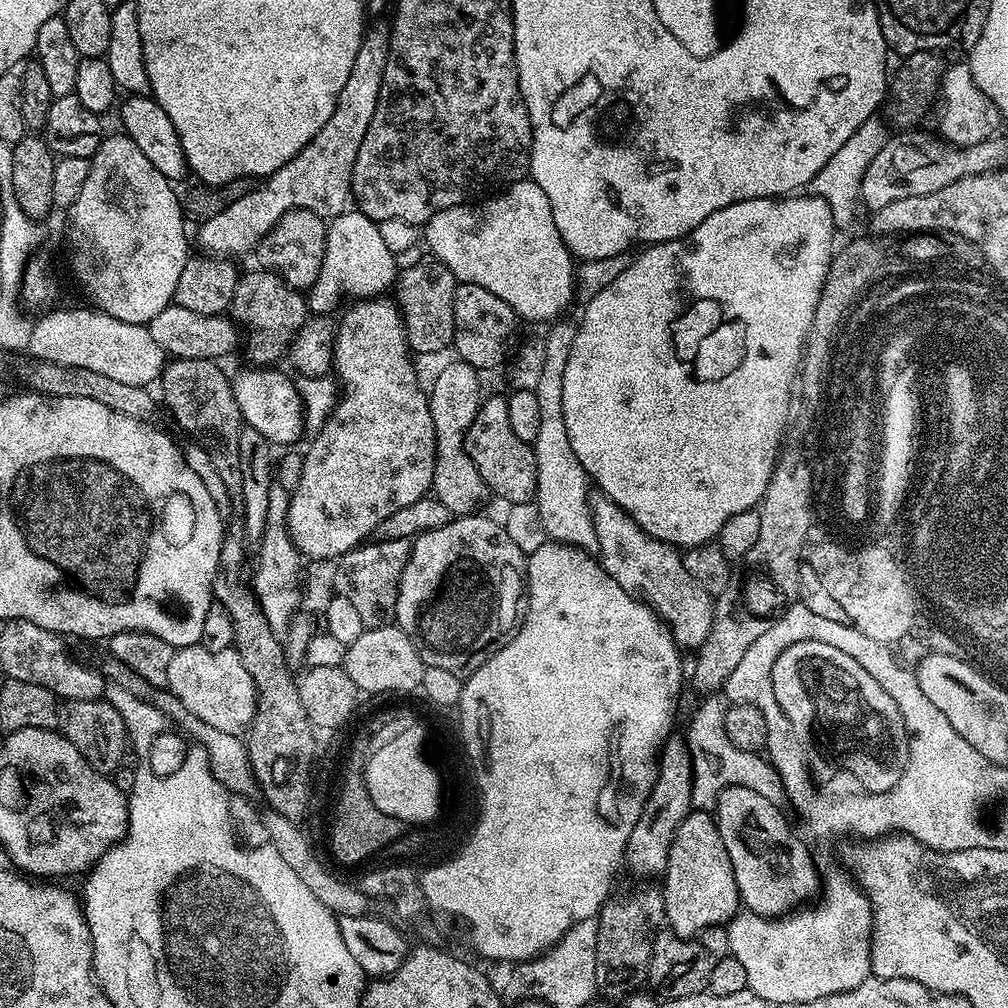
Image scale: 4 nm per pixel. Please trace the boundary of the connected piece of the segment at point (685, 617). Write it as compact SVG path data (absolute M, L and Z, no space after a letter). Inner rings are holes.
M596 494L588 501L594 530L598 534L599 562L606 574L622 590L631 596L642 598L644 603L664 621L664 625L672 631L672 636L681 649L698 650L706 642L712 626L713 597L708 595L694 578L690 578L684 565L683 555L673 545L662 542L626 514L603 494Z

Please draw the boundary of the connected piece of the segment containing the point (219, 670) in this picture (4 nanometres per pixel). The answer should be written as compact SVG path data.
M199 644L177 648L174 658L170 658L166 688L194 718L202 718L202 722L217 730L243 733L256 713L256 687L250 674L246 674L246 666L242 666L242 658L232 648L221 652L211 652Z

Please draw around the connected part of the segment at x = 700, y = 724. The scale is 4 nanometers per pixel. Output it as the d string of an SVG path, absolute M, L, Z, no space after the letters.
M712 694L705 695L701 699L704 701L693 710L692 721L688 724L688 732L686 731L688 749L692 755L693 809L715 809L716 799L722 794L722 790L726 790L730 786L746 786L750 790L758 790L758 794L762 794L762 798L770 798L777 802L783 801L785 799L784 787L771 760L765 758L760 752L747 752L738 746L734 746L734 742L730 742L730 738L726 734L726 726L724 725L725 709L723 707L720 708L721 701L719 699L716 701L716 699L717 697Z

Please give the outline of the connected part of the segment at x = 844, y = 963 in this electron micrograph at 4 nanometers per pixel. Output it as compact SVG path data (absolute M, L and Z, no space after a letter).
M848 878L838 881L837 884L830 885L828 892L832 897L829 898L828 905L821 912L808 912L805 916L792 914L783 922L773 922L767 916L759 916L753 912L745 911L730 921L727 925L728 950L730 955L738 958L738 962L742 965L742 970L746 970L747 991L758 994L758 998L766 998L766 1002L814 1002L816 998L826 998L828 994L845 992L851 988L857 988L862 981L872 975L872 963L870 962L870 950L872 949L872 907L870 906L868 897Z

